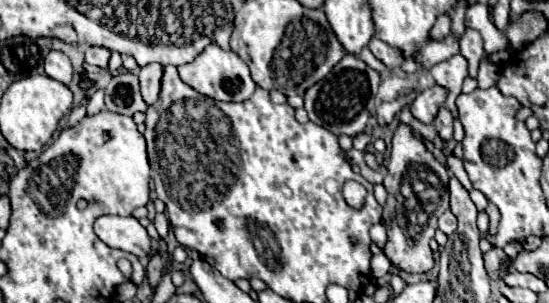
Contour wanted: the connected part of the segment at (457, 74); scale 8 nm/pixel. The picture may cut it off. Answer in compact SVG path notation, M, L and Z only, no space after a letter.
M458 53L458 55L452 55L452 57L446 59L446 61L436 63L436 67L432 67L430 73L432 73L432 77L434 77L434 81L436 81L438 85L444 85L444 87L448 89L448 99L446 99L444 107L446 107L448 111L452 111L452 115L456 117L458 111L456 111L454 101L456 101L456 97L460 95L464 77L468 75L468 61Z

